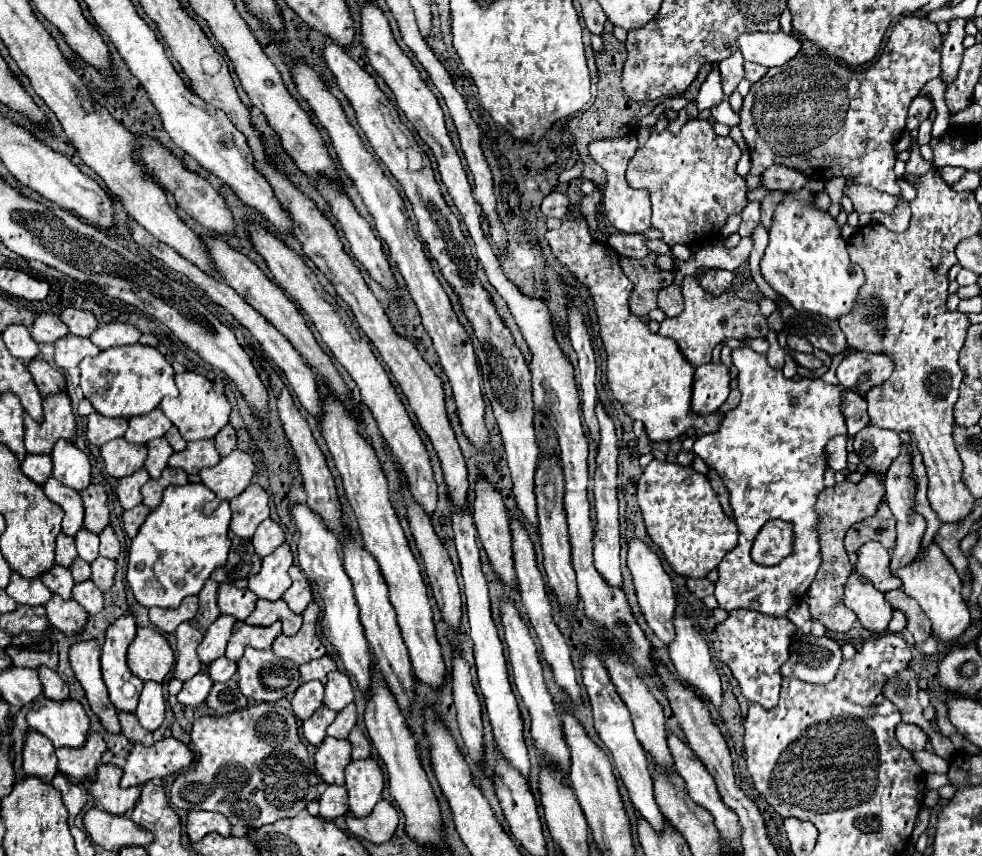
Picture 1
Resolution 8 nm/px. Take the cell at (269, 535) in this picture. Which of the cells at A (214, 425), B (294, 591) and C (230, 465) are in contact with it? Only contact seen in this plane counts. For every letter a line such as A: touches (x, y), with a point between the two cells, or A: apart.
A: apart
B: apart
C: apart

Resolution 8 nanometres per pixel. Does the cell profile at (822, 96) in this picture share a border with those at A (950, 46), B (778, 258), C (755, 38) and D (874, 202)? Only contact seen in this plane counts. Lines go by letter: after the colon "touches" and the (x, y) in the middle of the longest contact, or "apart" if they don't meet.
A: touches (940, 56)
B: touches (817, 179)
C: touches (785, 62)
D: touches (876, 188)

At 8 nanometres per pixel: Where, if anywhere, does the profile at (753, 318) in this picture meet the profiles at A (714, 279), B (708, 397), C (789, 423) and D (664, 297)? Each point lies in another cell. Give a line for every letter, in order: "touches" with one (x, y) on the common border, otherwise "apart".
A: touches (707, 290)
B: touches (703, 363)
C: touches (771, 365)
D: touches (682, 304)

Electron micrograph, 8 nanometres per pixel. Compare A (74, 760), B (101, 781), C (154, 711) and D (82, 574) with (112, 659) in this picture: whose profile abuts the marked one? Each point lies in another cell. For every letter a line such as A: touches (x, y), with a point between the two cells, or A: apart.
A: apart
B: apart
C: touches (139, 697)
D: apart

